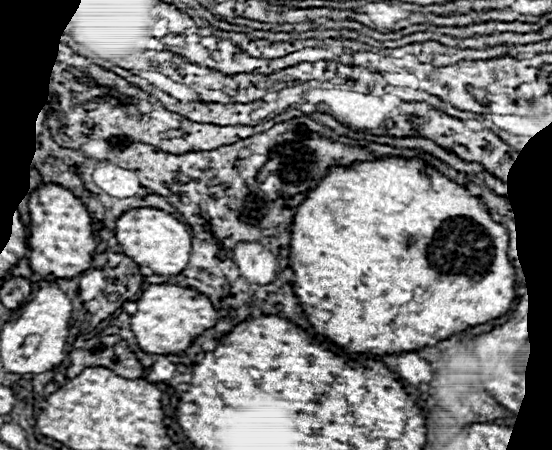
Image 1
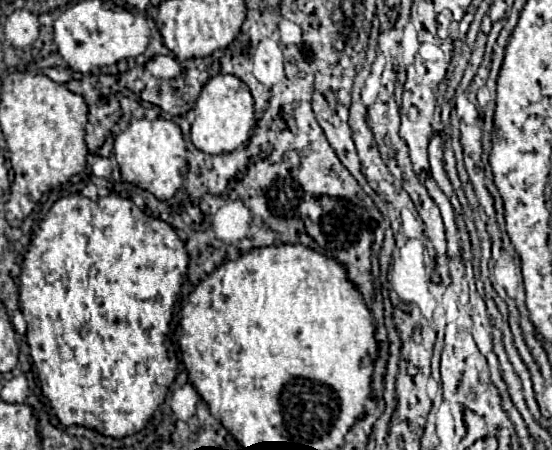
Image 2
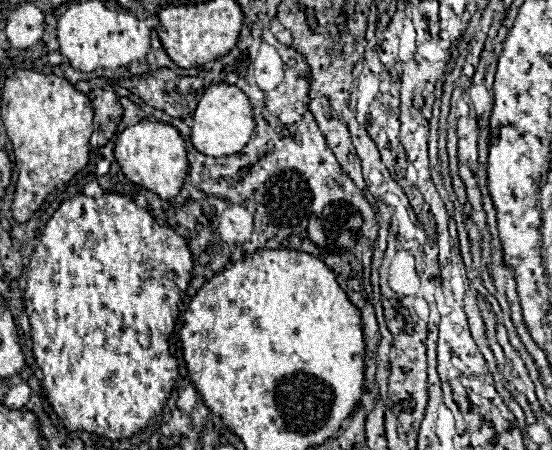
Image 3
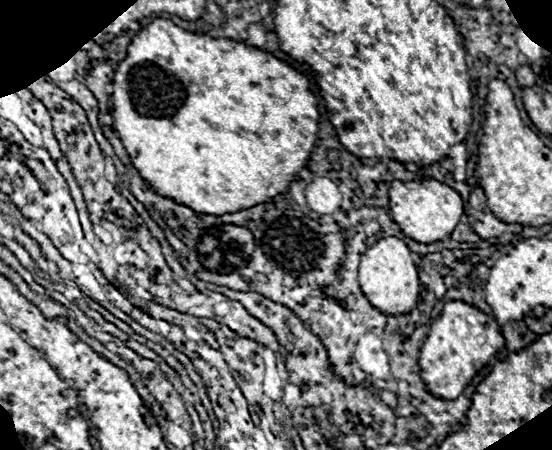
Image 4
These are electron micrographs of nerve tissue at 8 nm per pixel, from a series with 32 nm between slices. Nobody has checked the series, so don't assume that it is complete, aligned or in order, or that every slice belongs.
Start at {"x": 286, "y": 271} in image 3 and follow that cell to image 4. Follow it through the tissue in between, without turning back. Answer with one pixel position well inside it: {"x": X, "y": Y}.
{"x": 210, "y": 123}

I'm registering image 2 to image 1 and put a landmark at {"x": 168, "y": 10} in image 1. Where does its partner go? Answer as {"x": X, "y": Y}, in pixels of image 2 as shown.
{"x": 448, "y": 52}

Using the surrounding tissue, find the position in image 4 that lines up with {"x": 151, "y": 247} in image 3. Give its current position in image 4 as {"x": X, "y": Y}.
{"x": 382, "y": 134}

